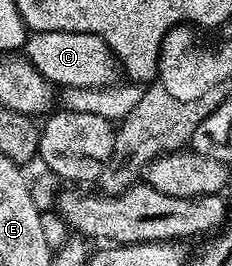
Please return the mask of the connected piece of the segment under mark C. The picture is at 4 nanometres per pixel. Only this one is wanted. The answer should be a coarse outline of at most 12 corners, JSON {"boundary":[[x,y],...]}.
{"boundary":[[36,31],[23,52],[61,88],[108,88],[121,76],[94,33]]}

